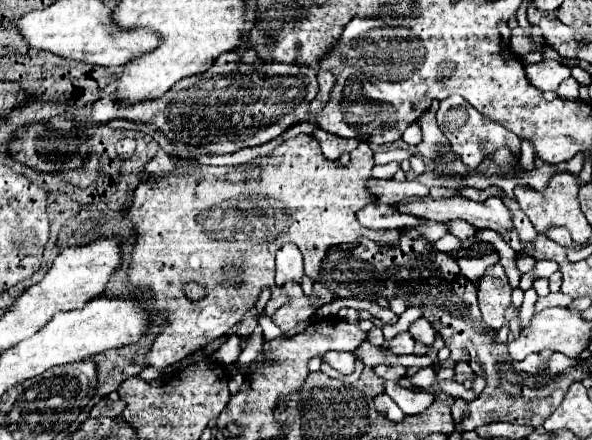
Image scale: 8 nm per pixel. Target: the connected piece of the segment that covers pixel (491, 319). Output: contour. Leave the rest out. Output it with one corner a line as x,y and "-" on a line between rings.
501,264
489,266
479,278
479,308
487,326
499,330
505,324
505,310
511,304
511,286

